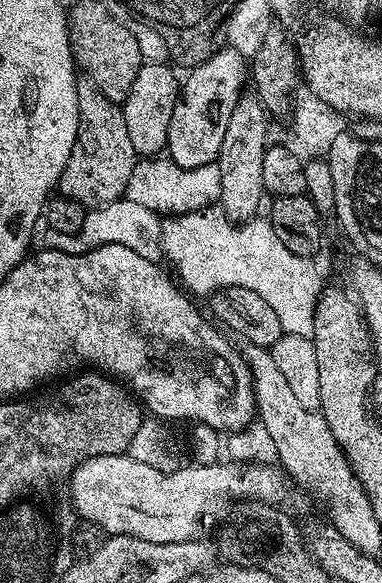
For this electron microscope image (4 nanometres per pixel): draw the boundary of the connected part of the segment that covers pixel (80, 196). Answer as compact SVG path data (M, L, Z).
M80 75L76 78L78 87L78 135L74 147L70 151L70 159L66 159L66 167L58 182L58 189L65 197L72 198L85 207L103 207L124 197L126 183L130 183L130 171L138 163L138 154L134 151L134 143L130 143L130 134L126 131L126 119L121 106L115 105L106 95L102 95L102 87L94 83L94 79Z

